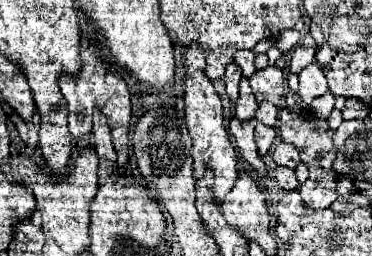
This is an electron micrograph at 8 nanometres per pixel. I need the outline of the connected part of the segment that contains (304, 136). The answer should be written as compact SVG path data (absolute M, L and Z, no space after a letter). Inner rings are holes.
M286 106L282 108L279 117L279 135L283 141L287 141L299 149L301 161L309 169L309 179L299 187L299 195L303 197L303 203L311 209L327 209L337 199L337 193L335 193L337 173L333 171L333 161L337 157L337 149L333 145L333 137L331 137L333 133L331 133L327 121L317 119L311 113L309 118L306 115L297 114ZM333 149L335 149L335 153L333 153Z

